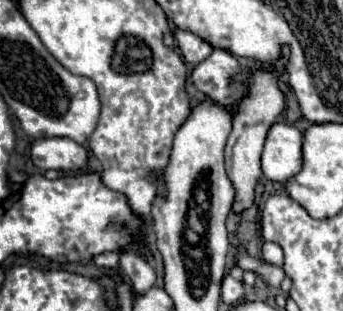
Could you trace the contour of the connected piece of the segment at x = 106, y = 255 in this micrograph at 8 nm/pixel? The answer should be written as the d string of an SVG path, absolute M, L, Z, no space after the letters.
M103 252L103 254L95 256L93 262L99 264L99 266L107 266L107 268L117 268L119 266L117 264L117 252Z

